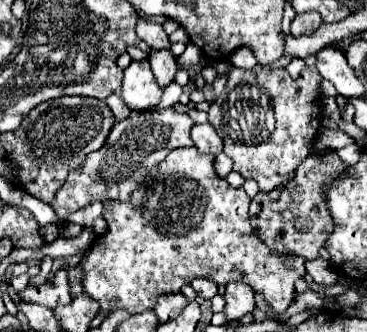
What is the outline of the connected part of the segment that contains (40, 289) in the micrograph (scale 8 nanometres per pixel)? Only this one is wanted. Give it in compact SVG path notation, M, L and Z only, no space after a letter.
M61 266L55 272L53 282L45 282L43 286L37 286L37 288L27 286L19 296L27 302L37 302L37 304L47 306L47 308L71 304L71 286L69 286L67 270L69 270L69 266Z

